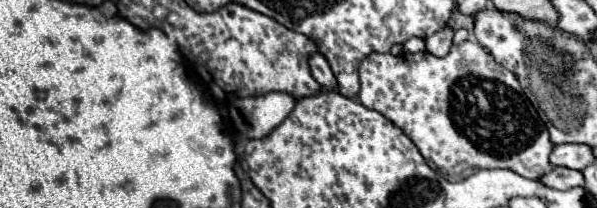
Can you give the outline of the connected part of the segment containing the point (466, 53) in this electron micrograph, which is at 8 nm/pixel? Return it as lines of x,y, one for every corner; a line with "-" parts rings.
476,40
452,46
446,58
436,58
430,52
404,52
400,56
374,52
362,60
358,72
362,84
358,100
398,126
416,144
424,160
446,180
464,180
484,168
508,168
524,178
536,180
552,170
552,164
548,162
552,142
544,122
524,96
516,76
502,68
490,52
486,54
486,48
482,48

